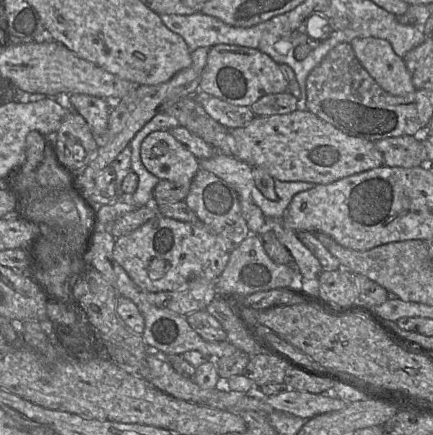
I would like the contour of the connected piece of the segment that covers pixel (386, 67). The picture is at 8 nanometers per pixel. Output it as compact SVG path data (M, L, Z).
M358 37L353 39L350 44L362 66L386 92L395 96L406 96L416 91L404 59L395 53L387 40Z

